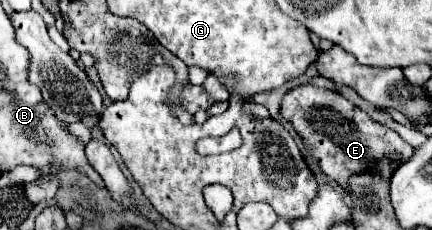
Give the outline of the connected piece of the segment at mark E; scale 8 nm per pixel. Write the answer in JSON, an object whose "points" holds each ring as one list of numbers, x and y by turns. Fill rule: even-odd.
{"points":[[308,84,296,86,282,98,282,116,286,120,292,120,296,116,296,132,310,142,314,158,320,162,322,172,338,182,346,192,350,192,350,178,362,172,378,172,382,178,390,180,396,168,408,162,416,152,408,142,400,138,398,132,372,120,364,110,360,110,334,90],[388,156,398,158,390,160]]}

